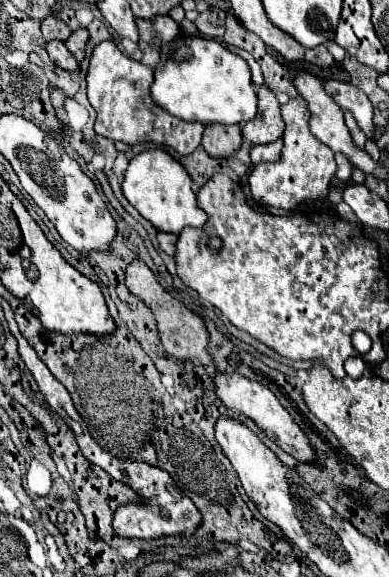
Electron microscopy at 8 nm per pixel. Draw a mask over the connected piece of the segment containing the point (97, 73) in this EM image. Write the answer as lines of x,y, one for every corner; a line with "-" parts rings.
113,42
97,44
93,48
87,70
87,98
97,112
95,132
113,142
123,140
131,146
141,142
155,142
161,146
169,146
179,154
191,154
201,144
205,126
201,122
185,122
159,108
149,96
151,82
151,68
121,54

